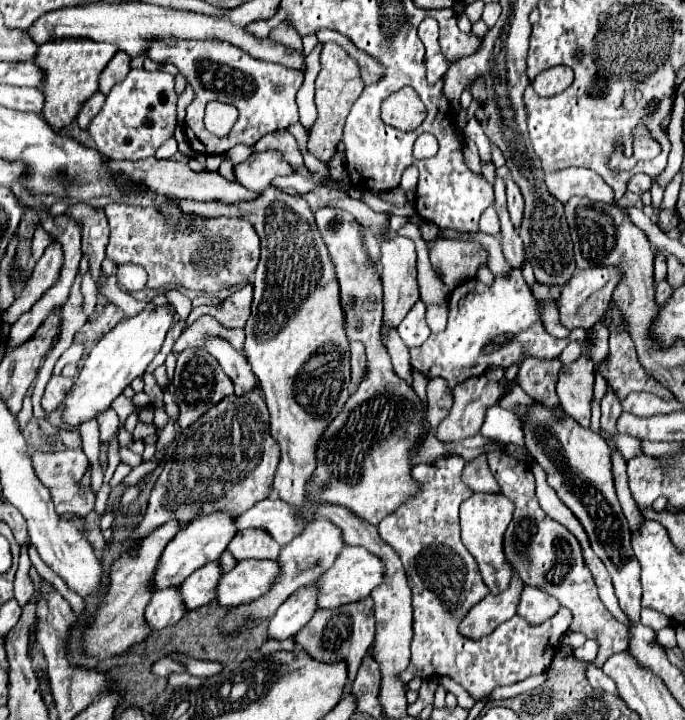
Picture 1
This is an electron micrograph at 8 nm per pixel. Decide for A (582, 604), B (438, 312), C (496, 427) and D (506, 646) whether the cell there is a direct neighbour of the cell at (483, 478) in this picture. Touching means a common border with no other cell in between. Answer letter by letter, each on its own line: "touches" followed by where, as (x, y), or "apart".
A: touches (493, 474)
B: apart
C: apart
D: touches (463, 479)

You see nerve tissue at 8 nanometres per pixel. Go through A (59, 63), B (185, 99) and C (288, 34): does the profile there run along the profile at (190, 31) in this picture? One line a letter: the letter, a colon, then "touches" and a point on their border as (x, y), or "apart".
A: touches (82, 38)
B: apart
C: touches (284, 45)

